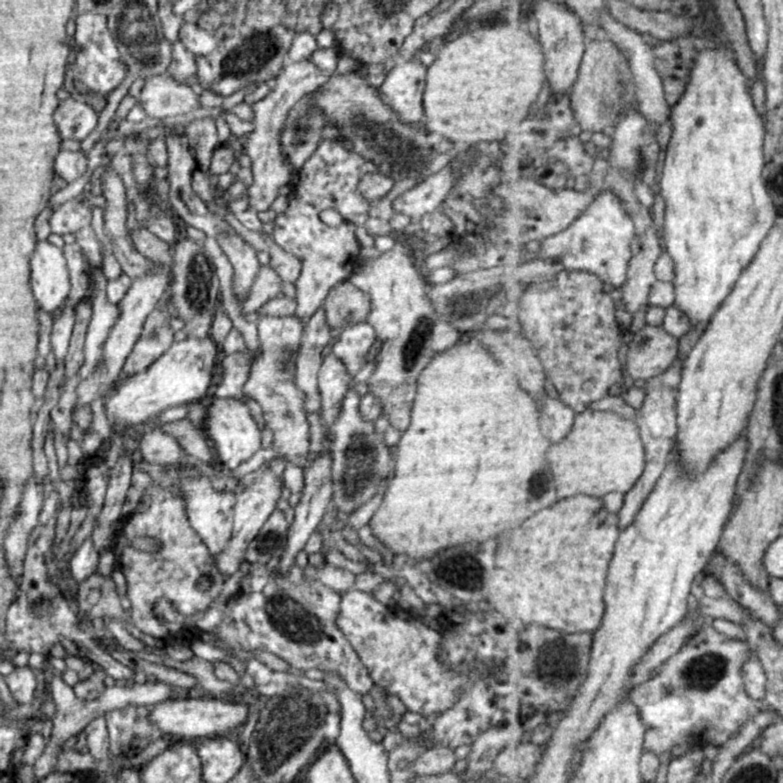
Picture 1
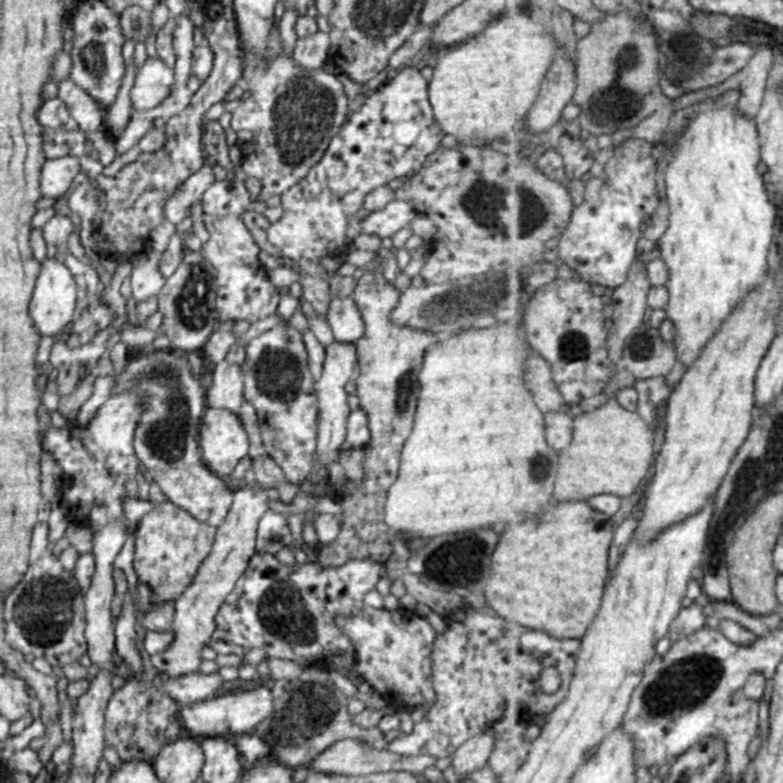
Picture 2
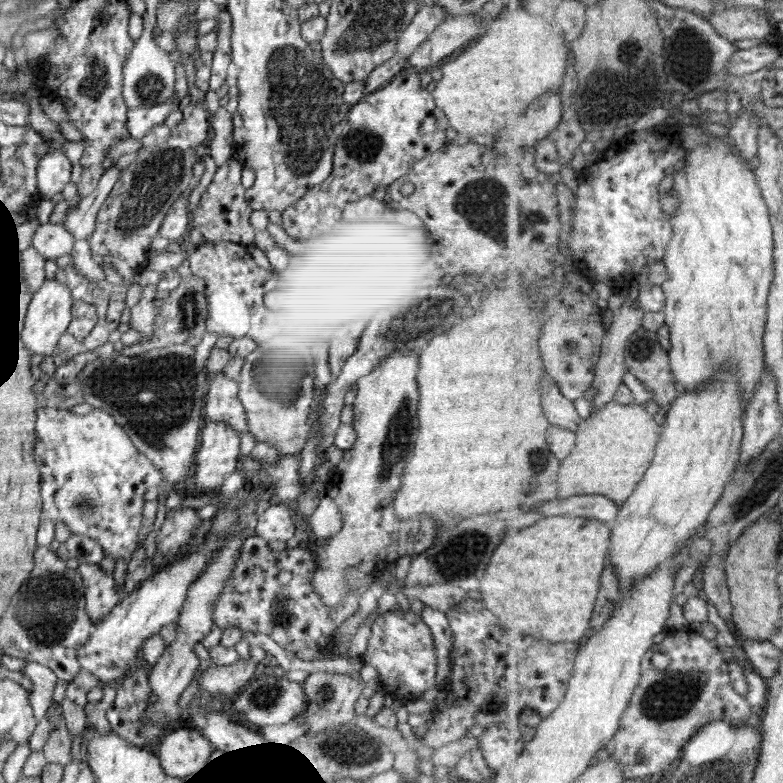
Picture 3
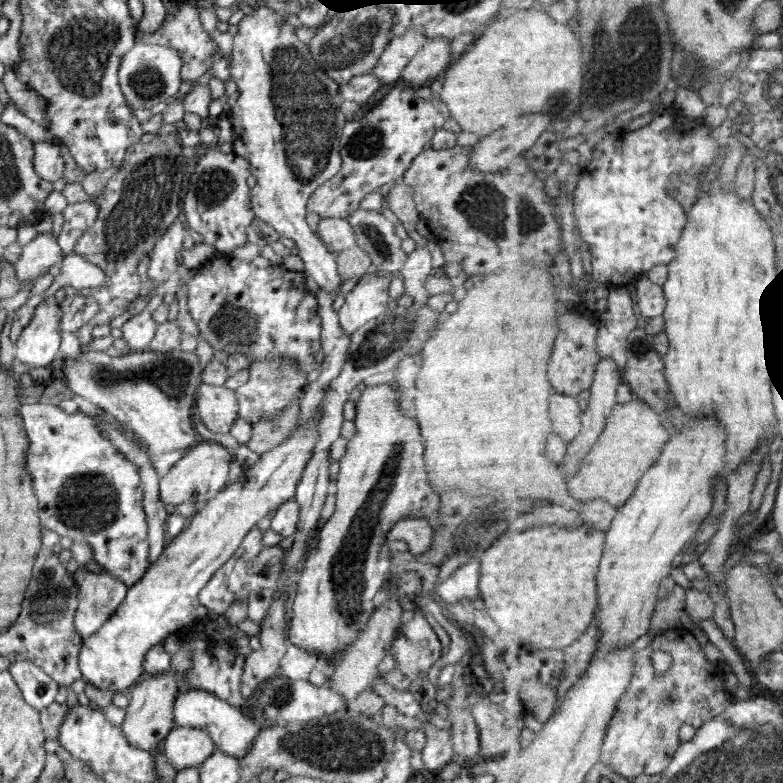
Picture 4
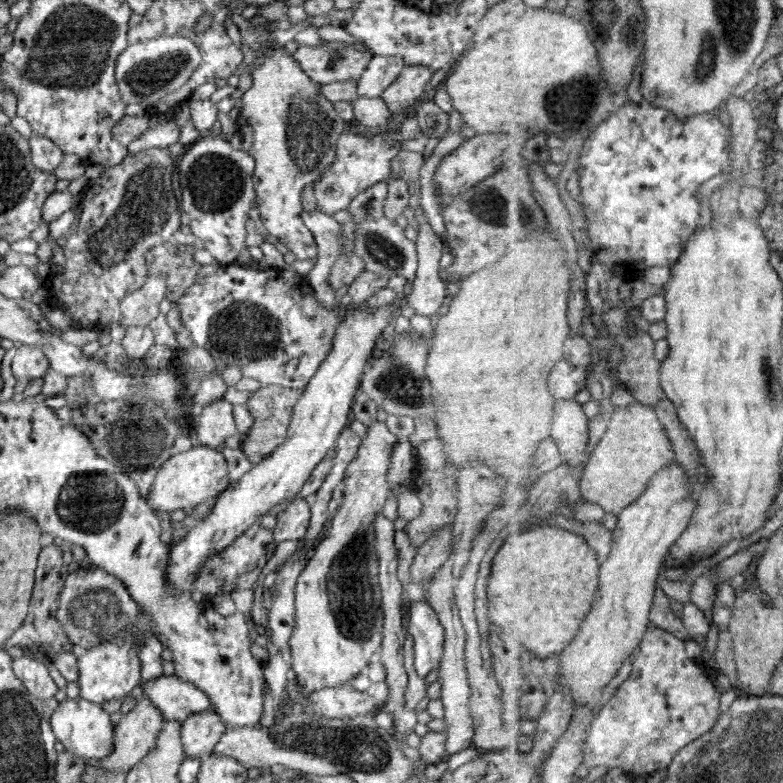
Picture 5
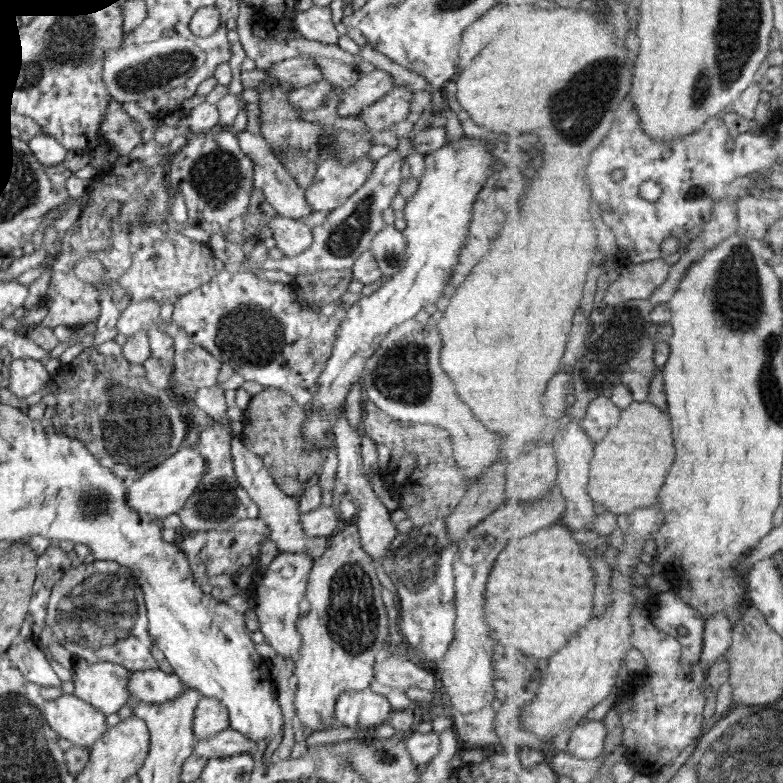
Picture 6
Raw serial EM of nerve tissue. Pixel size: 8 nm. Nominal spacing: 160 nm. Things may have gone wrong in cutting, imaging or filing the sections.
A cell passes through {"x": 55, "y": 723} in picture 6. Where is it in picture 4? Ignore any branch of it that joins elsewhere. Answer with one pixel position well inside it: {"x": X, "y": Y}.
{"x": 86, "y": 733}

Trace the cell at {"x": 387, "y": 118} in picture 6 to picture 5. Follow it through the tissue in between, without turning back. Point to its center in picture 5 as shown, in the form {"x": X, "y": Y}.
{"x": 401, "y": 97}

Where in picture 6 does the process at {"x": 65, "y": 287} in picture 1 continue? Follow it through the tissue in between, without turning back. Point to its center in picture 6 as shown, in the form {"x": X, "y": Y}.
{"x": 26, "y": 377}

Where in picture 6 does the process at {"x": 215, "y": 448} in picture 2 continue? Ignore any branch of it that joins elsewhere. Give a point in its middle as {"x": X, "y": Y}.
{"x": 163, "y": 491}

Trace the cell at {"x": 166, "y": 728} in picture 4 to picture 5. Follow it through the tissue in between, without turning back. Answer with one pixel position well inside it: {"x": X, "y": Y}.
{"x": 137, "y": 734}

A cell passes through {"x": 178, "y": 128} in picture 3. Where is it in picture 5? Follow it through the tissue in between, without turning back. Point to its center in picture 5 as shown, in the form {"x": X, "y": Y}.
{"x": 134, "y": 208}

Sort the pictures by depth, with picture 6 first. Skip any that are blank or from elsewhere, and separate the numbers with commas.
6, 5, 4, 3, 2, 1

